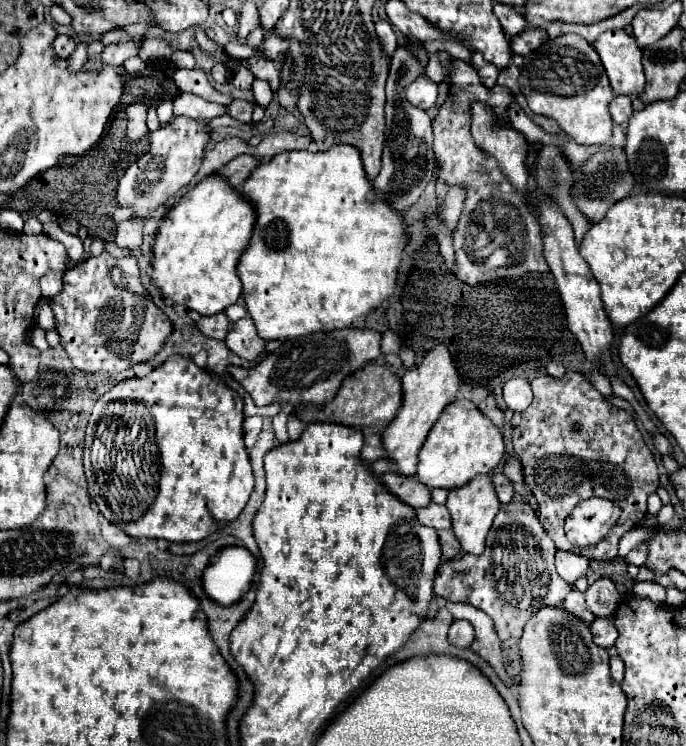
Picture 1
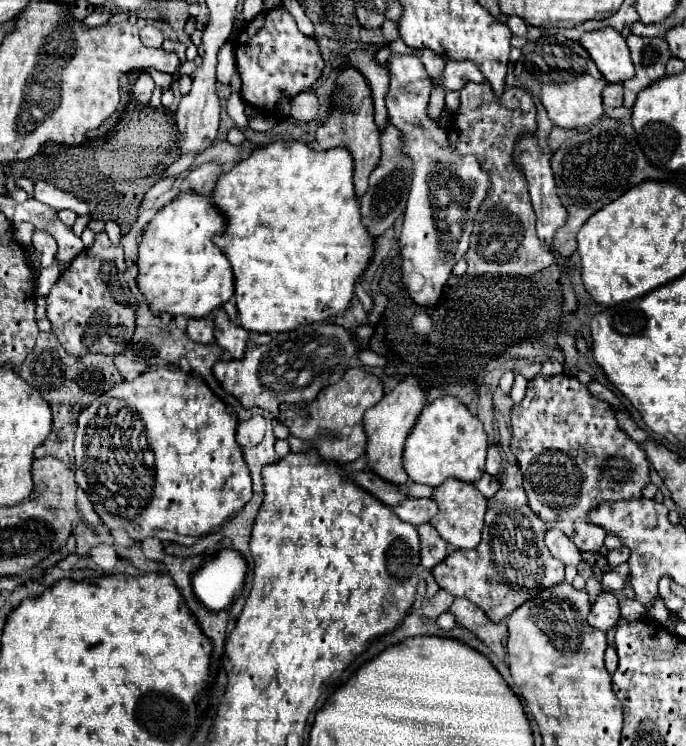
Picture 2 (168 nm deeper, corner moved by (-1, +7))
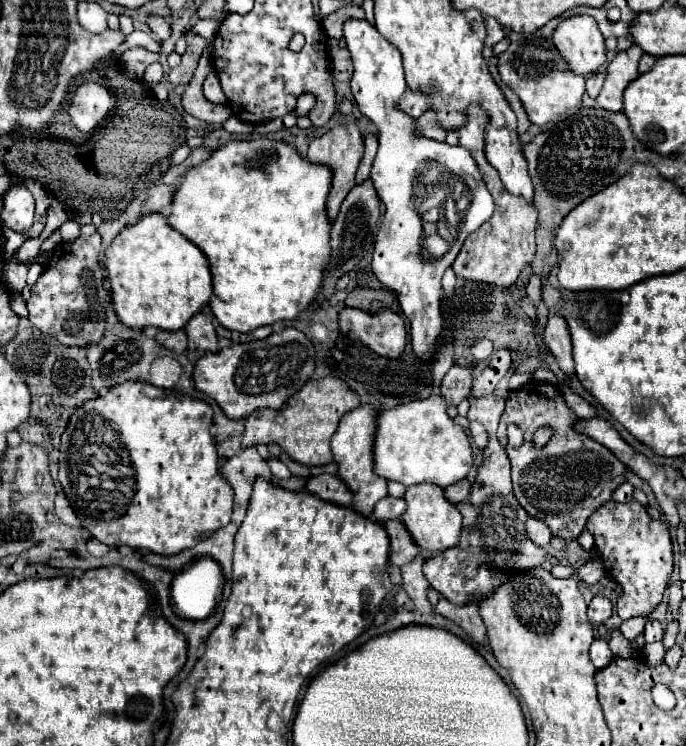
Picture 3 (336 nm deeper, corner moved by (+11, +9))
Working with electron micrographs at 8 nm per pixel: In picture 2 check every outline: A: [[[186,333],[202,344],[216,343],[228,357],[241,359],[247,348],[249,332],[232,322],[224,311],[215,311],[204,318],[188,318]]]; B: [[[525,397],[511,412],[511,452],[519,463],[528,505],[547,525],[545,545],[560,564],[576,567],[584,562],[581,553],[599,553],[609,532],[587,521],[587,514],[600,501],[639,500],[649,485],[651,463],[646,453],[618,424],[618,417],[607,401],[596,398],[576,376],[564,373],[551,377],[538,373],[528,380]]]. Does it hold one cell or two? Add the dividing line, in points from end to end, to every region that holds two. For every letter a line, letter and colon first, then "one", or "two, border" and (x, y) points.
A: two, border (214, 314), (214, 328), (215, 342)
B: two, border (547, 528), (558, 528), (581, 552)

